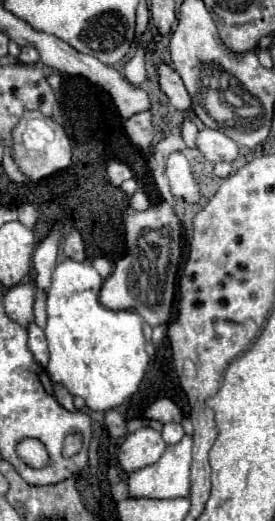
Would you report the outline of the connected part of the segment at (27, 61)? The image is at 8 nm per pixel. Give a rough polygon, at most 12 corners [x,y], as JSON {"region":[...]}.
{"region":[[22,47],[18,61],[34,65],[40,61],[38,51],[32,47]]}

